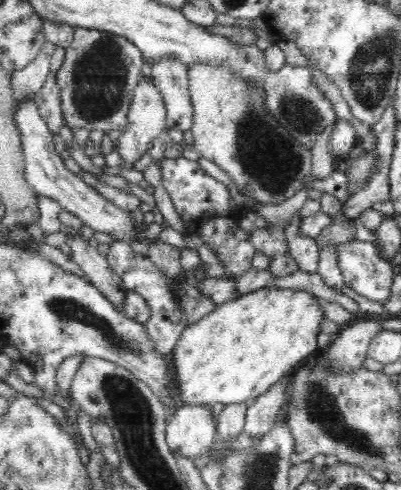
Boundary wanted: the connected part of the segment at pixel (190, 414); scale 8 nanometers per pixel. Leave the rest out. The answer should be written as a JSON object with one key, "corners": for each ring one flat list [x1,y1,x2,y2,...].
{"corners":[[179,405,178,409,170,412,165,429,166,442,169,449,181,456,193,458,209,452,213,442,217,440,215,419,212,405]]}

